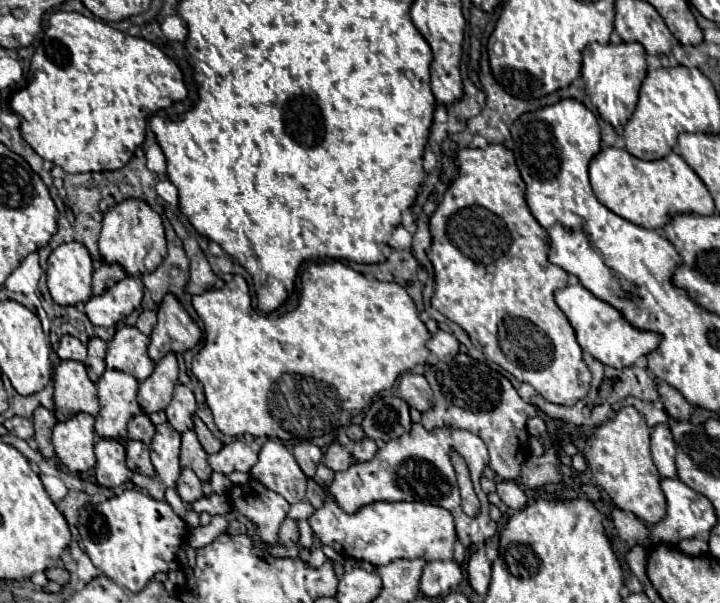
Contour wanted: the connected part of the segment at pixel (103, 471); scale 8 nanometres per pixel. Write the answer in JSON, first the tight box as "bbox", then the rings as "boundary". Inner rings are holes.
{"bbox":[95,438,131,488],"boundary":[[[101,438],[95,444],[95,478],[105,488],[117,488],[125,484],[131,476],[131,470],[125,466],[125,446],[119,440]]]}

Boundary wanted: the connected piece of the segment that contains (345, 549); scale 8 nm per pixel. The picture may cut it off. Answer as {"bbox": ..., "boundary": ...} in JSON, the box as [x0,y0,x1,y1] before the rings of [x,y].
{"bbox":[309,498,457,566],"boundary":[[[325,498],[323,508],[315,510],[309,524],[315,536],[335,552],[367,560],[373,566],[383,566],[397,558],[453,560],[453,544],[457,540],[451,512],[423,502],[373,502],[355,514],[345,514],[331,498]]]}

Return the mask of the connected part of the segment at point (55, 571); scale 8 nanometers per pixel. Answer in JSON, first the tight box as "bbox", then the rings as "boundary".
{"bbox":[45,566,69,586],"boundary":[[[61,566],[51,568],[51,570],[47,570],[45,574],[47,574],[49,580],[53,580],[53,582],[57,582],[57,584],[61,584],[61,586],[65,586],[65,584],[69,582],[69,572],[67,572],[65,568],[61,568]]]}

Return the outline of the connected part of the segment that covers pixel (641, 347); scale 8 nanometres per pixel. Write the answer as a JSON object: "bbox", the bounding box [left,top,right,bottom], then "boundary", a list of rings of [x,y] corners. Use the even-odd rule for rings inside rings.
{"bbox":[555,284,661,368],"boundary":[[[569,284],[561,290],[557,290],[555,302],[565,312],[571,326],[575,328],[579,346],[585,352],[589,352],[591,356],[595,356],[599,362],[603,362],[605,366],[627,368],[627,366],[635,364],[635,360],[639,356],[653,352],[661,342],[659,334],[635,328],[621,316],[621,312],[617,308],[599,300],[595,294],[591,294],[587,288],[583,288],[583,284]]]}

